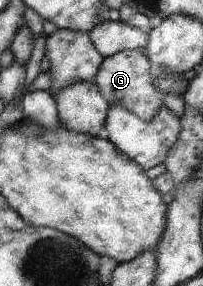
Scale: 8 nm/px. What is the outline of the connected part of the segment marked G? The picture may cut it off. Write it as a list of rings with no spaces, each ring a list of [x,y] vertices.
[[[140,50],[120,51],[111,57],[106,57],[101,63],[96,75],[97,87],[101,95],[110,106],[121,105],[141,121],[151,121],[157,115],[157,111],[164,106],[167,92],[157,89],[153,85],[154,78],[150,72],[151,63],[146,54]]]

